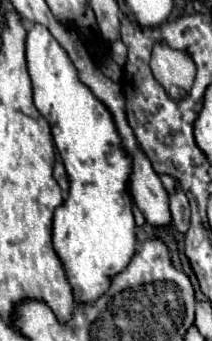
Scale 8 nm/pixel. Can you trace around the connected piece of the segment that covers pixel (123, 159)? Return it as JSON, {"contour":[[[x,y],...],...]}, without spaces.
{"contour":[[[35,23],[27,31],[25,53],[35,107],[51,125],[71,181],[69,197],[53,213],[53,247],[63,263],[75,301],[89,305],[109,289],[111,279],[127,267],[135,253],[133,201],[127,187],[131,157],[121,147],[111,113],[81,85],[77,69],[73,69],[73,63],[45,25]]]}

